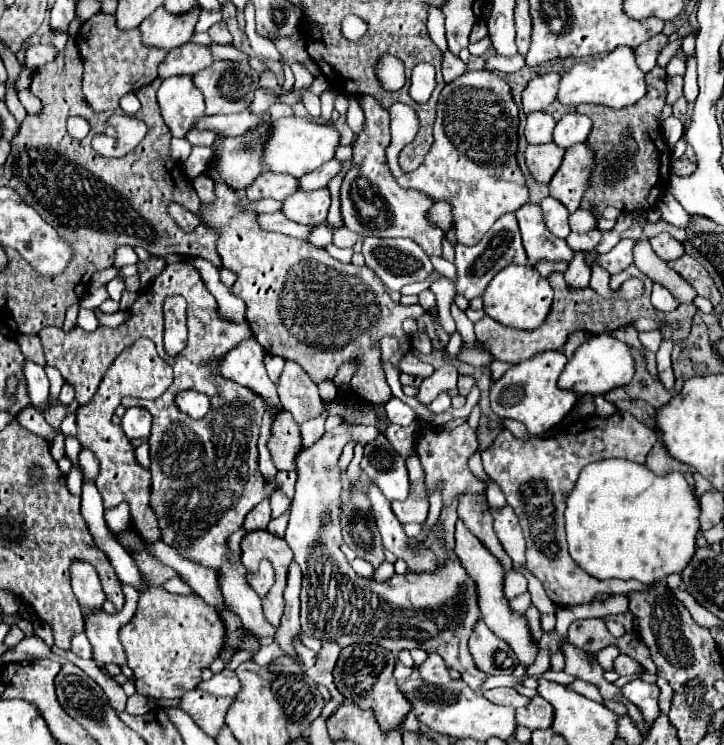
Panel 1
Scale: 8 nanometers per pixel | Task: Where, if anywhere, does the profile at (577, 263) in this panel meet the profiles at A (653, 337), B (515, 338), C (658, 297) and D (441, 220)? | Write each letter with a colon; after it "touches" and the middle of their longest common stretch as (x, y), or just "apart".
A: apart
B: touches (571, 285)
C: apart
D: apart

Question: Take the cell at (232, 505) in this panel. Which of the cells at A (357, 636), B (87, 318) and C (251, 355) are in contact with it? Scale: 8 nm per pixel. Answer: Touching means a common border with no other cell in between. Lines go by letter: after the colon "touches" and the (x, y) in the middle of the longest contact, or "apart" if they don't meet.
A: touches (295, 486)
B: touches (87, 331)
C: touches (236, 381)

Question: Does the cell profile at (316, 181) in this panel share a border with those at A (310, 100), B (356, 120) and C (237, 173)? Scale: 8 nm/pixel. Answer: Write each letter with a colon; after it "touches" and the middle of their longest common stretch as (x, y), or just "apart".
A: apart
B: apart
C: apart

